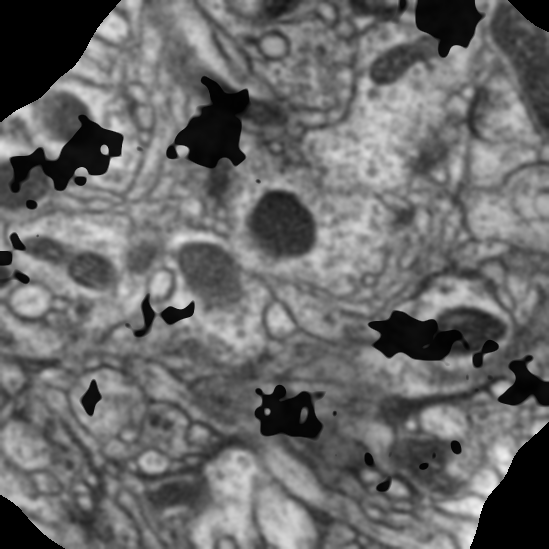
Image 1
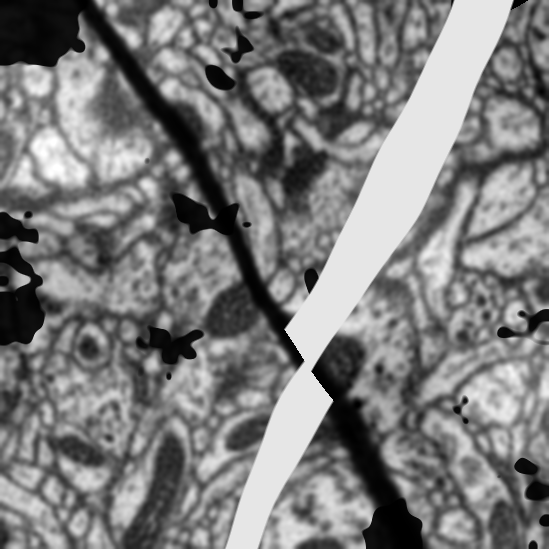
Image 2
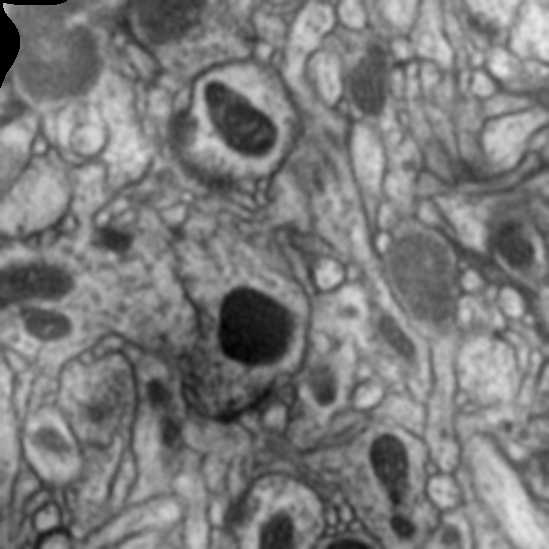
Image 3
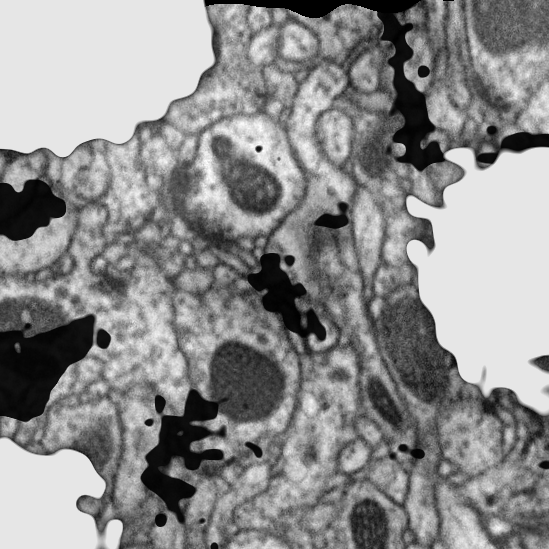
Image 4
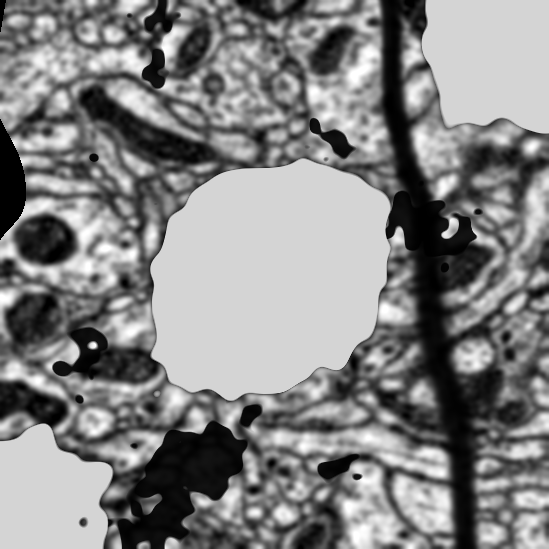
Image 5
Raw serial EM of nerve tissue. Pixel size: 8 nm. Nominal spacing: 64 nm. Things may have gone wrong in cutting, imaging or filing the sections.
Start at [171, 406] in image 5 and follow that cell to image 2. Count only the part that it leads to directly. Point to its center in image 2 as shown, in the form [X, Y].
[403, 451]

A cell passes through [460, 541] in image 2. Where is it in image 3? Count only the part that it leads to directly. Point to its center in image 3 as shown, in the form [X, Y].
[443, 490]

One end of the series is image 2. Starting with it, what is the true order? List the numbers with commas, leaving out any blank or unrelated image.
2, 5, 1, 3, 4

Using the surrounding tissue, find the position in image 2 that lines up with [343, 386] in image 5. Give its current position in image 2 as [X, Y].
[384, 290]

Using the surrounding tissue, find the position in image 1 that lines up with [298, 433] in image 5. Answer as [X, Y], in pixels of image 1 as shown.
[197, 396]

